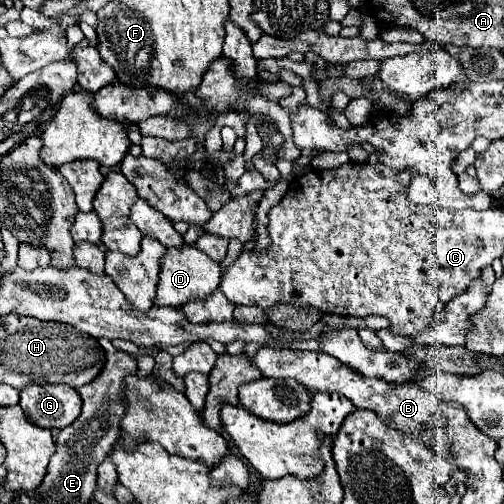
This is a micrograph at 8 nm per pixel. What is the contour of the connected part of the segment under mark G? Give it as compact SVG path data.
M28 385L22 389L20 407L34 425L64 429L80 415L82 399L68 385Z

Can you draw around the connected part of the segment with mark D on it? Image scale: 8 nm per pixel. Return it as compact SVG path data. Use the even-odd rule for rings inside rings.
M184 245L182 249L170 247L160 257L160 281L156 287L154 305L162 307L182 307L186 301L208 297L220 287L220 265L198 251L194 245Z

